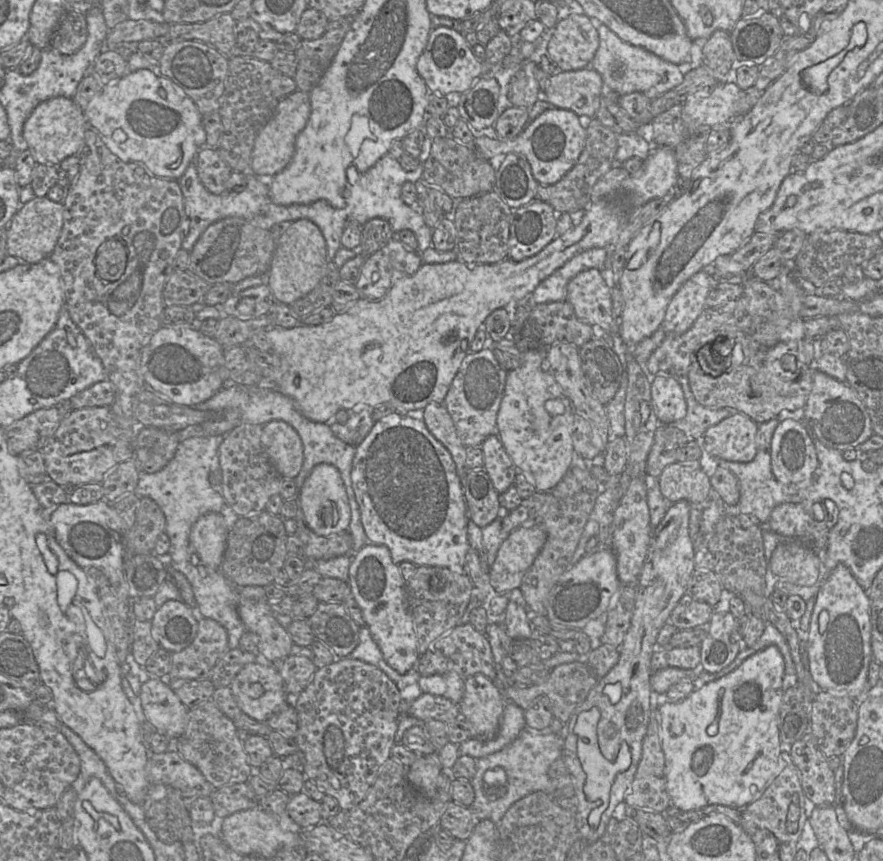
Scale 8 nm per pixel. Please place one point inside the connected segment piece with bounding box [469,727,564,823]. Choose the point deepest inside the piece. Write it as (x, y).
(502, 778)

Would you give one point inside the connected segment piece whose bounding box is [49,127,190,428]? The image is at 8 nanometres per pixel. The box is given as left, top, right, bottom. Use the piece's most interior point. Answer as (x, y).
(110, 199)

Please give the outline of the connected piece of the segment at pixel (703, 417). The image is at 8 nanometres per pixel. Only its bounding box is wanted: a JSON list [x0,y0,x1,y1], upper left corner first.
[669,375,733,440]

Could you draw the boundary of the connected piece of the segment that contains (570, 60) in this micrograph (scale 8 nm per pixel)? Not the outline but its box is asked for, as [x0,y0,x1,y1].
[546,13,600,72]

